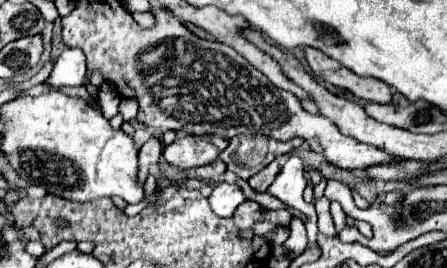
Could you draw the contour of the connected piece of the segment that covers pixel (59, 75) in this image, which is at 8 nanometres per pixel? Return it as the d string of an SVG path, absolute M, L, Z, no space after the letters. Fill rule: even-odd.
M65 49L51 71L51 75L45 81L53 89L61 87L86 87L92 96L97 96L100 87L95 87L87 81L87 65L85 65L85 55L81 49Z

